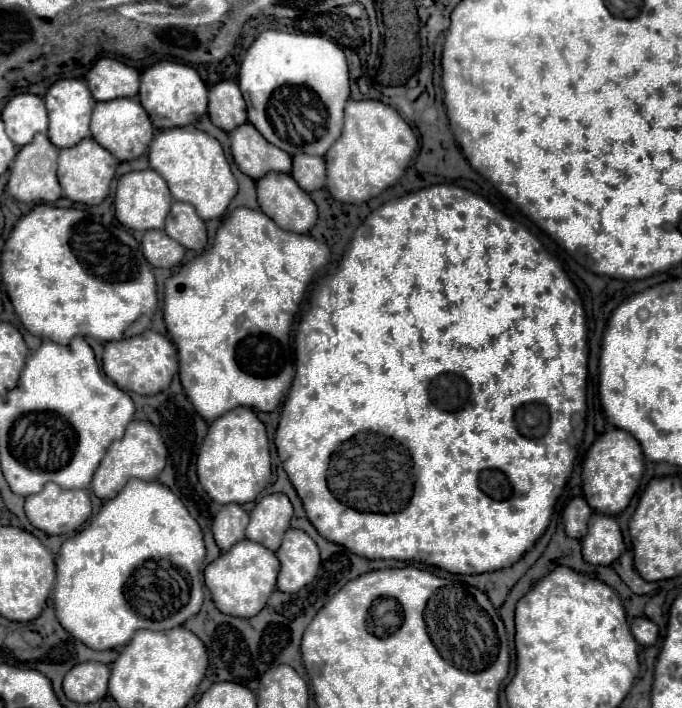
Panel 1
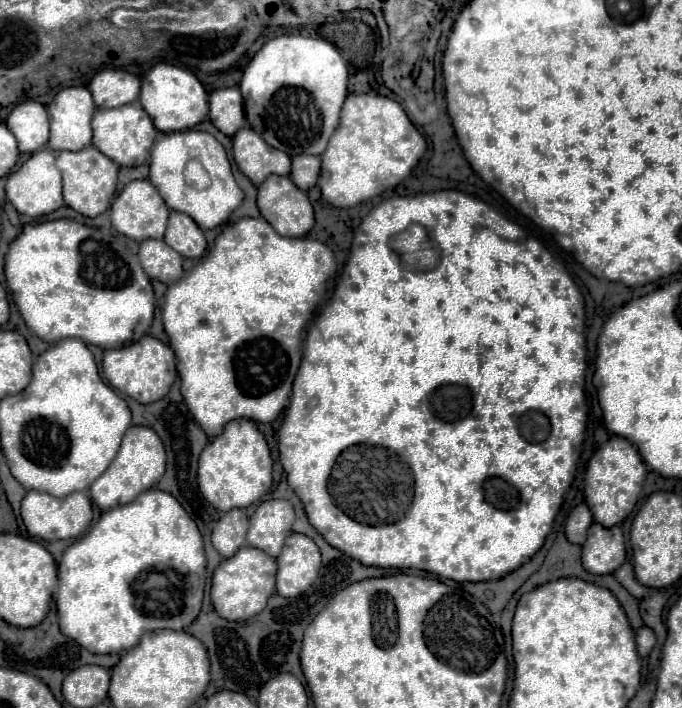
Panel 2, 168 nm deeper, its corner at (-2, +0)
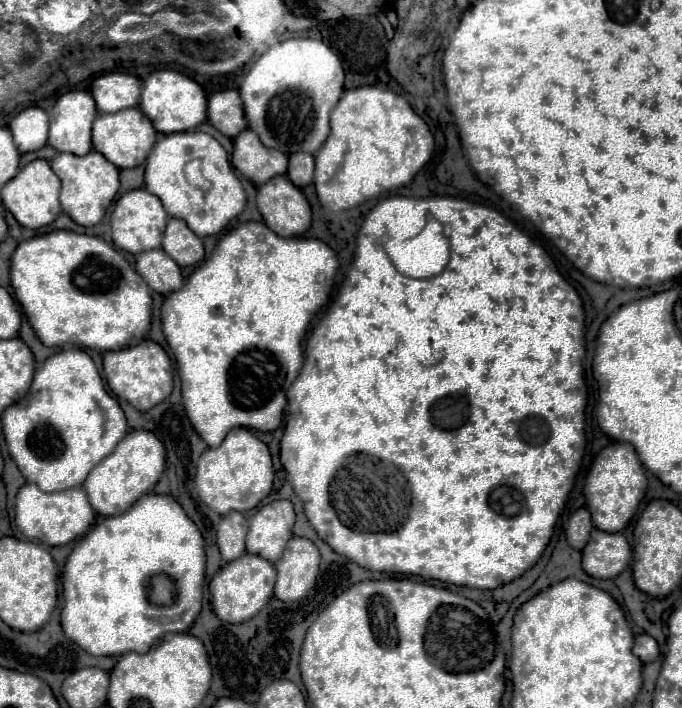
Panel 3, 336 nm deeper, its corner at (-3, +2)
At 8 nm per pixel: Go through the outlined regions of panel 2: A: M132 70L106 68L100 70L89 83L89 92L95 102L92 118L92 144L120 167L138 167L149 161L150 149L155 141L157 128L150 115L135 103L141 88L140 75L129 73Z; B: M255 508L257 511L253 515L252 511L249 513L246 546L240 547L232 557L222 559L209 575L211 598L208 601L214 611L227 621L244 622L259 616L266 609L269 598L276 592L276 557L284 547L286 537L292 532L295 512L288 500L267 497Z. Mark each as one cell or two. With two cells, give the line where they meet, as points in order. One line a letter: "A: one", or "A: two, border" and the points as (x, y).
A: two, border (134, 103), (128, 102), (121, 106), (110, 108), (100, 108), (95, 105)
B: two, border (246, 544), (256, 546), (275, 558)

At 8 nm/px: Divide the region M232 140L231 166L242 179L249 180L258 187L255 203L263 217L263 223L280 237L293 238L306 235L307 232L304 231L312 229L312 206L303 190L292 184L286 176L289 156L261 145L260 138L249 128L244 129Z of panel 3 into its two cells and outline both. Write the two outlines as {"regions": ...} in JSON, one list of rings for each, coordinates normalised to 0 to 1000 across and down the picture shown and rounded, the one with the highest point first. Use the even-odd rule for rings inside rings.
{"regions":[[[[358,182],[340,198],[339,234],[355,253],[380,264],[405,249],[419,247],[424,220],[383,205],[381,195],[370,182]]],[[[409,247],[399,251],[397,256],[389,257],[377,266],[374,280],[375,291],[386,306],[386,315],[416,336],[430,336],[449,332],[449,323],[457,323],[457,291],[444,274],[444,268],[424,256],[419,247]]]]}

